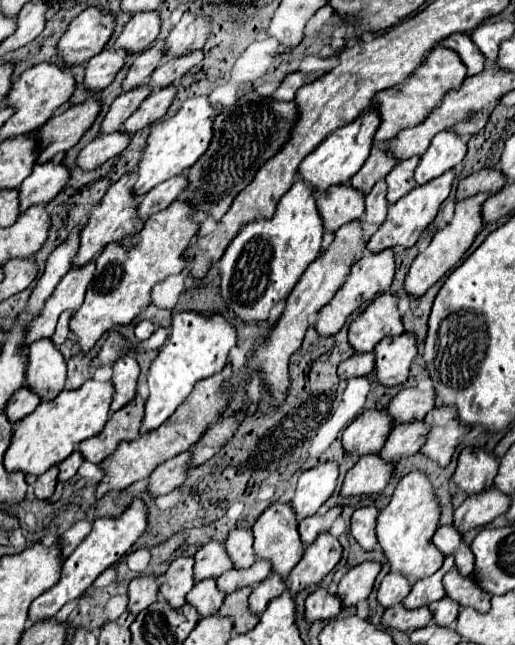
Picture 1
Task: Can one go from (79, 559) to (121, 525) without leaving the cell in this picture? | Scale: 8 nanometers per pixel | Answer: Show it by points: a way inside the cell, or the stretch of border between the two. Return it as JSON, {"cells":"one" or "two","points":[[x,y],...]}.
{"cells":"one","points":[[119,533]]}

